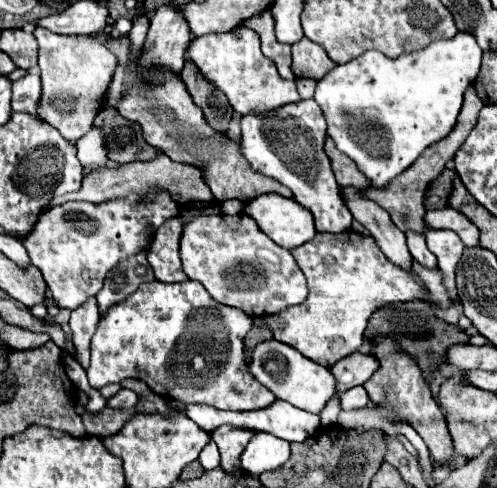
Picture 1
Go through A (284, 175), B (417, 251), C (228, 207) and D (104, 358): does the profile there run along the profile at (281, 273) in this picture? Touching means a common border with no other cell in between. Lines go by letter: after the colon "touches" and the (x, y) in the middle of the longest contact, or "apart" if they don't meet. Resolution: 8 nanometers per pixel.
A: apart
B: apart
C: touches (231, 215)
D: touches (219, 301)

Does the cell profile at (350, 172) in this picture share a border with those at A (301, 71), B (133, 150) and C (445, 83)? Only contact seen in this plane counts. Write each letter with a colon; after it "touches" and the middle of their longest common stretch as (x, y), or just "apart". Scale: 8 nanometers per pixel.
A: apart
B: apart
C: touches (351, 159)

